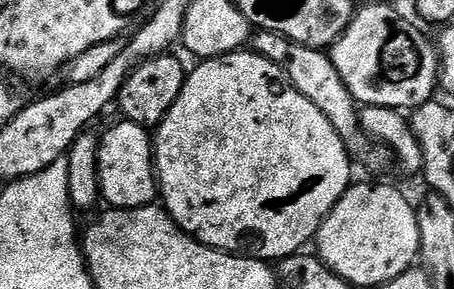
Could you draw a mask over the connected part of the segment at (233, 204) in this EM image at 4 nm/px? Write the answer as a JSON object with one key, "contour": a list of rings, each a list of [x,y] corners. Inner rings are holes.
{"contour":[[[238,51],[236,53],[224,53],[222,57],[211,57],[197,63],[197,66],[188,70],[183,91],[179,91],[179,99],[167,111],[167,115],[156,126],[153,137],[153,159],[157,170],[157,183],[159,186],[159,197],[163,202],[166,213],[172,217],[173,222],[179,226],[184,233],[202,241],[213,249],[221,249],[224,253],[245,254],[257,257],[260,261],[280,263],[285,257],[292,257],[306,248],[305,245],[316,238],[317,232],[325,217],[339,203],[339,199],[347,192],[351,182],[354,180],[353,169],[349,150],[345,148],[343,139],[339,139],[339,131],[331,127],[331,119],[311,103],[297,90],[289,81],[289,76],[282,71],[281,66],[276,65],[271,59],[252,51]]]}

